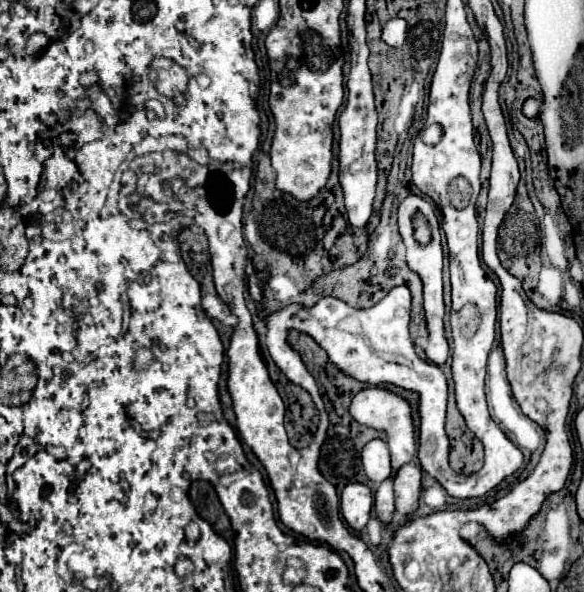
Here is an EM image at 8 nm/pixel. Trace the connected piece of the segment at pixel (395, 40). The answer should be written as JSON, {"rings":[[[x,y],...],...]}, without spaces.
{"rings":[[[401,18],[391,19],[383,26],[382,40],[389,46],[398,47],[405,43],[407,31],[408,26],[406,20]]]}

